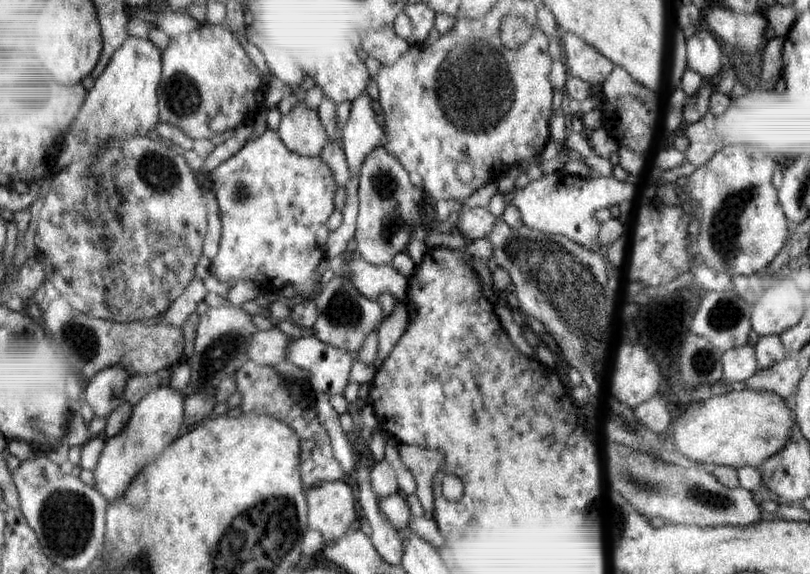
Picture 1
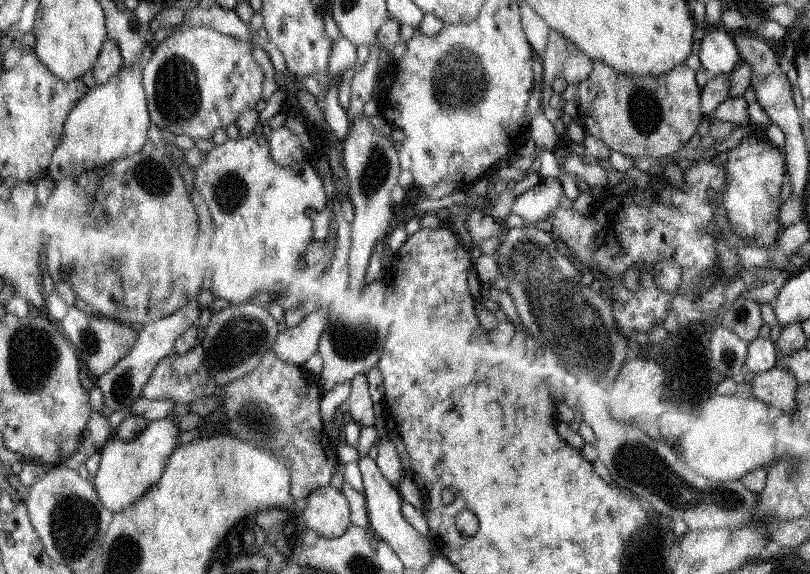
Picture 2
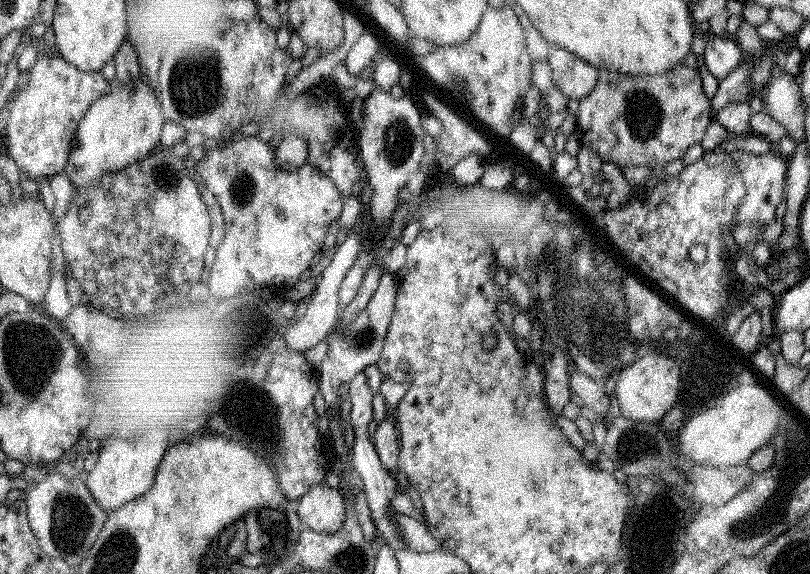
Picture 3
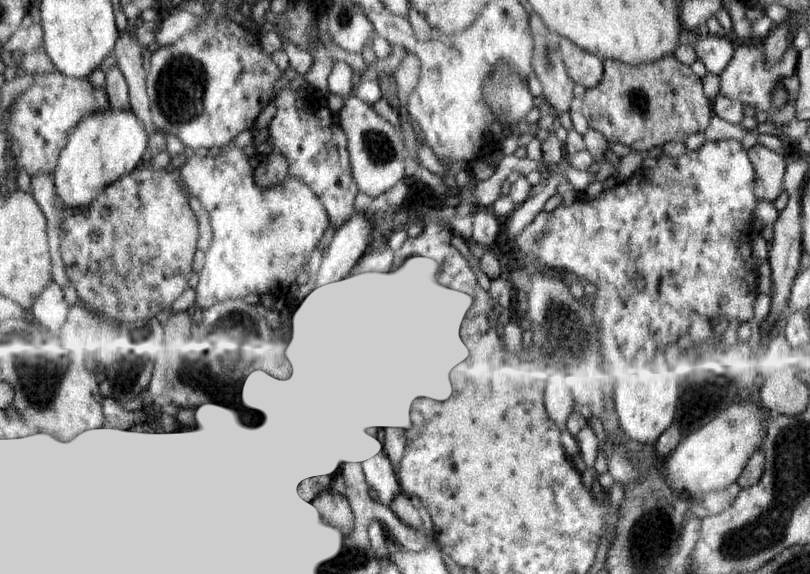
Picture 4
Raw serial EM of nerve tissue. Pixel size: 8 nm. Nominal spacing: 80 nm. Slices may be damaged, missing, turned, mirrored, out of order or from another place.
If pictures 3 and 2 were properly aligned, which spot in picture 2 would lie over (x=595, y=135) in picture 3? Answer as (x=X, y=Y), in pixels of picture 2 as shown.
(x=600, y=119)

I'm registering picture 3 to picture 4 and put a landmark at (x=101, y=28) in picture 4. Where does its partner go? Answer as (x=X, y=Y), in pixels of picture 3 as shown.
(x=118, y=18)

